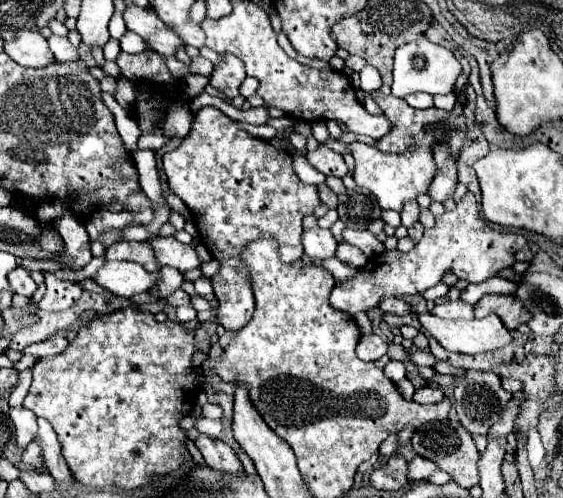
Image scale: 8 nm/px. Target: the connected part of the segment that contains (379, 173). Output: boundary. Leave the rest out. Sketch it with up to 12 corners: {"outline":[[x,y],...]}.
{"outline":[[351,143],[359,187],[383,211],[425,193],[433,151]]}

